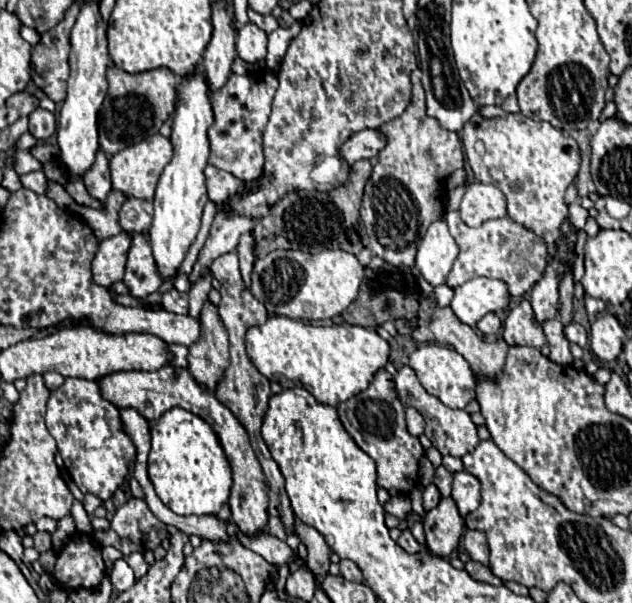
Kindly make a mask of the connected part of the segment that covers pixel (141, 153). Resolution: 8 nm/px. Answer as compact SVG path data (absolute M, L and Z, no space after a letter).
M153 134L151 138L147 138L139 144L127 146L125 150L111 156L111 182L113 182L113 188L121 190L125 196L153 200L157 180L159 180L163 168L167 166L167 162L171 160L171 156L173 156L171 140L161 136L161 134Z

